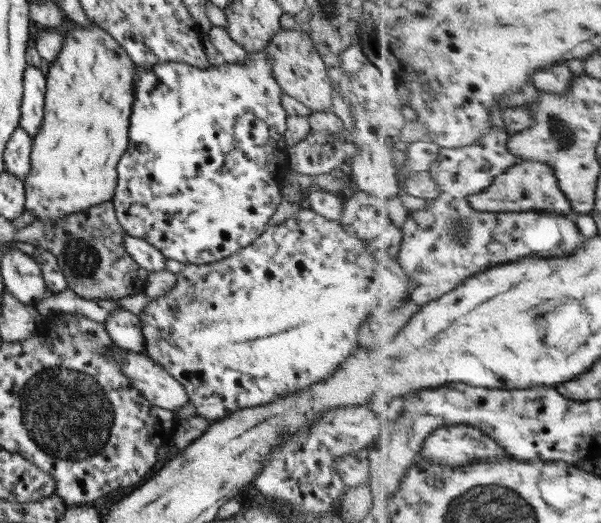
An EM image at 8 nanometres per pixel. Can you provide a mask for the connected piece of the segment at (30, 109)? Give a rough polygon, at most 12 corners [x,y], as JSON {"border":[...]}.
{"border":[[26,66],[18,127],[31,138],[42,123],[44,70]]}

